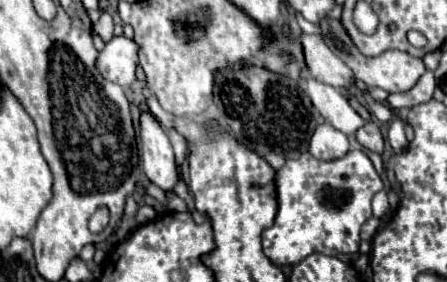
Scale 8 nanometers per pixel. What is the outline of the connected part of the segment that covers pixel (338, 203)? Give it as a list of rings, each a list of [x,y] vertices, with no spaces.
[[[349,151],[335,161],[315,159],[311,153],[303,153],[299,159],[287,159],[281,169],[275,171],[275,197],[277,215],[275,223],[263,231],[263,253],[273,265],[295,265],[311,253],[339,255],[359,251],[361,225],[371,217],[371,199],[383,189],[383,181],[373,169],[369,157],[363,151]]]

